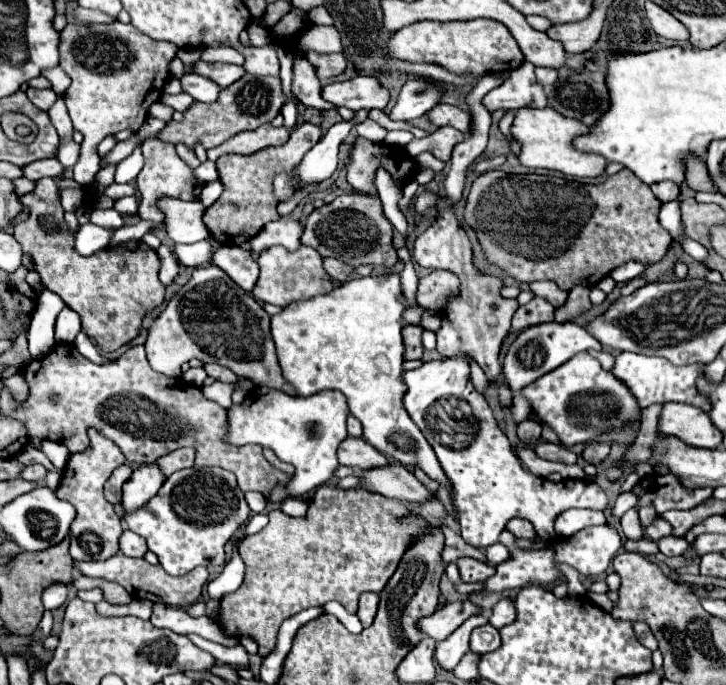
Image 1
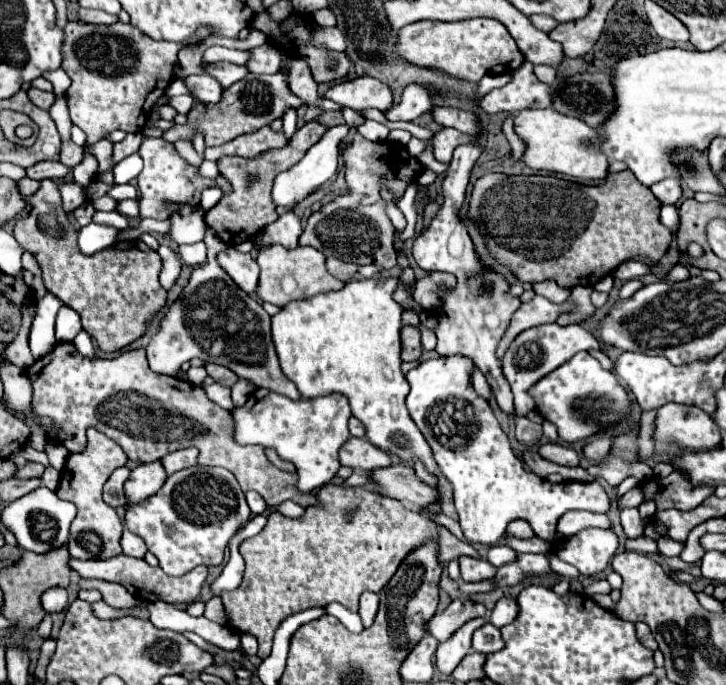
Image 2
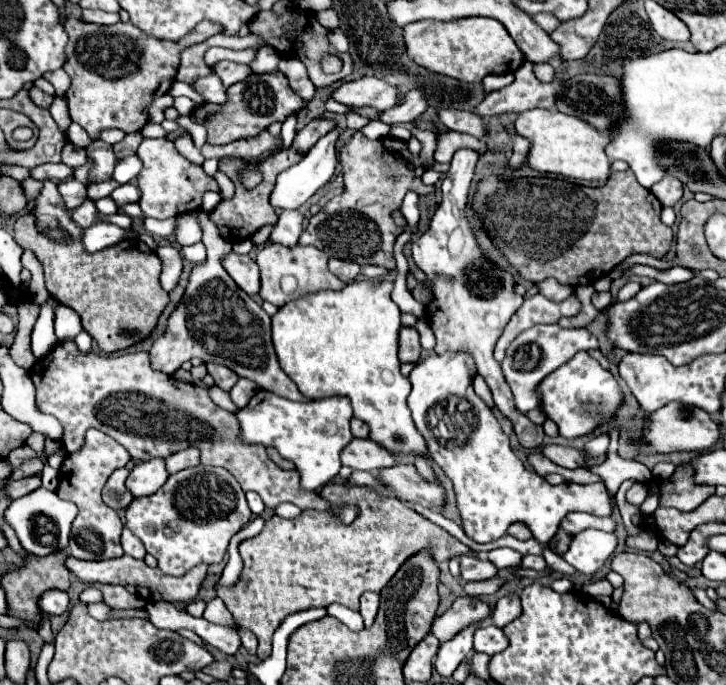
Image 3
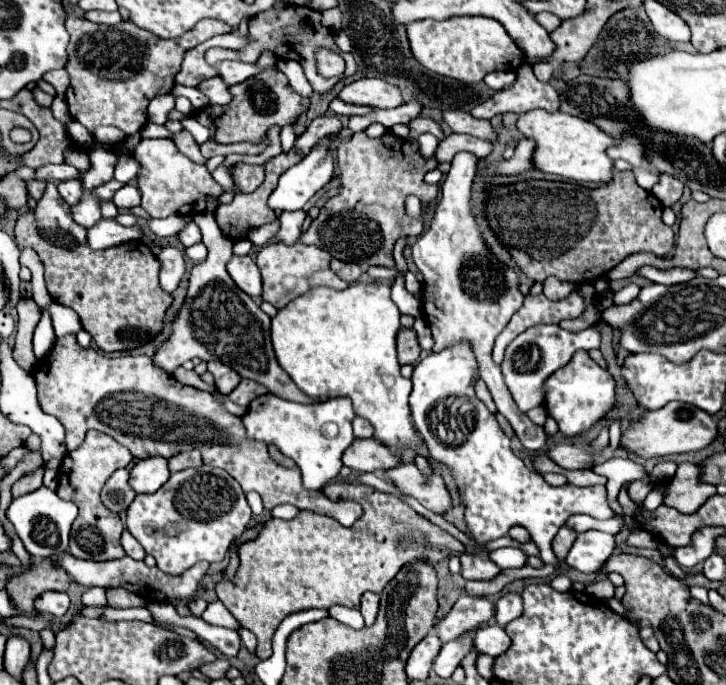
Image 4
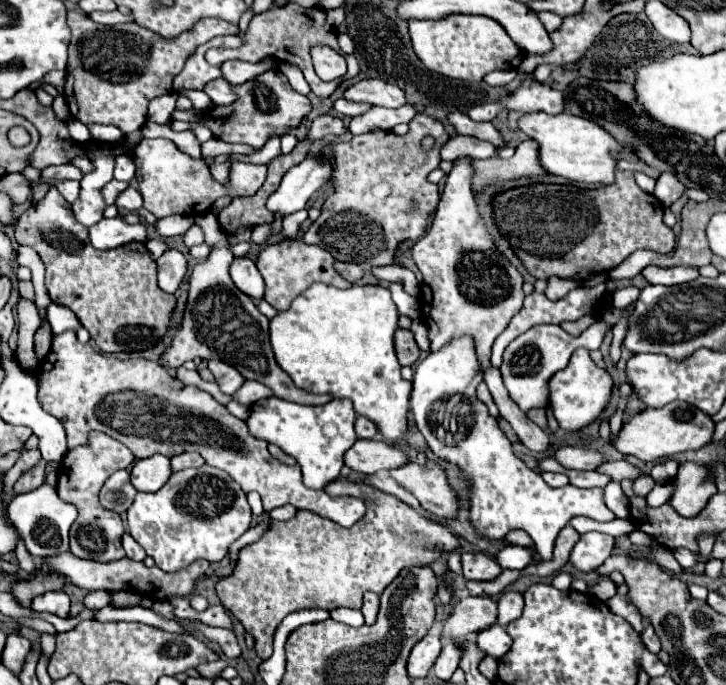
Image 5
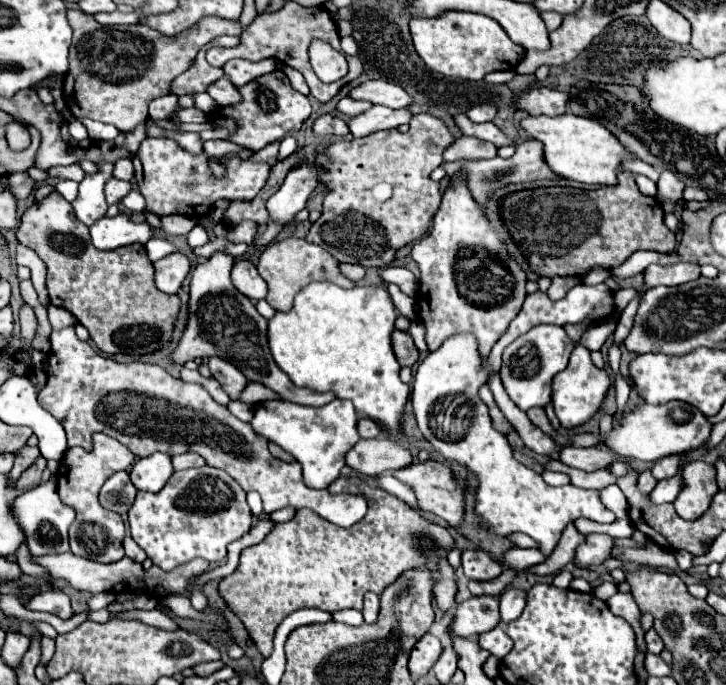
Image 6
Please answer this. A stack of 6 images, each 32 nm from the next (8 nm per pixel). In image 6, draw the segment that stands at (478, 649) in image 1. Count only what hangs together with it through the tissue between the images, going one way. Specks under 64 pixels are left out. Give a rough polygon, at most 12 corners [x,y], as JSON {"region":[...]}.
{"region":[[502,626],[478,636],[478,644],[498,660],[510,652],[512,638]]}

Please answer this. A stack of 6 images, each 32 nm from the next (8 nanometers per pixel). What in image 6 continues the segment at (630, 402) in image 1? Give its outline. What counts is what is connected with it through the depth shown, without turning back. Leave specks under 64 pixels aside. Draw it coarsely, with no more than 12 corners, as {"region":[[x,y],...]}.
{"region":[[576,346],[552,380],[562,428],[578,428],[600,410],[612,382]]}

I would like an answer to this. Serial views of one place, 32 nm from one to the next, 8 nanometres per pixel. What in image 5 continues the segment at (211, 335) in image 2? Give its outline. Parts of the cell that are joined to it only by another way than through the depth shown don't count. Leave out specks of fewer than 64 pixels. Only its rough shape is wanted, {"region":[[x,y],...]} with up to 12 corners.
{"region":[[212,212],[194,222],[210,256],[164,368],[222,360],[278,398],[322,404],[278,366],[270,320],[230,274],[230,242]]}

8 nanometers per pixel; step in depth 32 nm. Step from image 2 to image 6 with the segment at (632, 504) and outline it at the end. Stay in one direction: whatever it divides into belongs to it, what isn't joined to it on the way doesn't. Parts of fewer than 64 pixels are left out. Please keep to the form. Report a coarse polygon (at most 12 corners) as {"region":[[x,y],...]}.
{"region":[[648,470],[638,478],[638,490],[650,494],[656,486],[654,478]]}

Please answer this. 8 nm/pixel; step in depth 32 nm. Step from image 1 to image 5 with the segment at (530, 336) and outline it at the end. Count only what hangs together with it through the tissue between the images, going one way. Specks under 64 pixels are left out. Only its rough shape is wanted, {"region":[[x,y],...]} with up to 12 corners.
{"region":[[540,324],[504,350],[500,366],[524,412],[546,406],[550,376],[578,348],[598,350],[608,324],[580,336]]}

